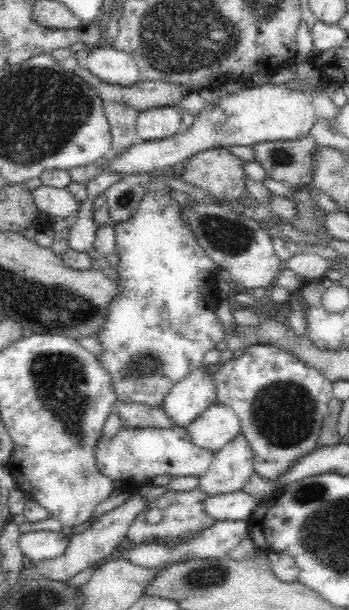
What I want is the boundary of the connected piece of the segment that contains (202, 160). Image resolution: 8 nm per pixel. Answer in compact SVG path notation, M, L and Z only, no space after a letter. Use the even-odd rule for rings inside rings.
M218 147L204 150L190 158L190 163L179 178L188 182L188 184L194 184L194 186L210 192L216 198L232 201L232 204L228 207L243 213L243 210L237 208L237 202L244 195L248 195L244 190L244 182L248 178L242 173L242 162L244 162L242 159L230 155L226 148Z

